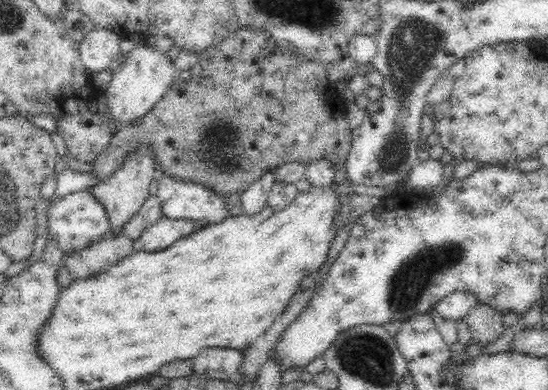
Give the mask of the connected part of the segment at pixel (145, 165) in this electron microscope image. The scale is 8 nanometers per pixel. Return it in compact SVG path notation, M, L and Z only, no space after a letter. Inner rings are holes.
M146 144L145 146L137 146L137 148L129 150L129 154L125 154L125 160L110 177L99 181L90 188L95 198L104 206L109 216L111 230L119 232L132 216L137 214L137 210L141 208L143 202L149 196L149 184L151 184L157 168L150 146Z

